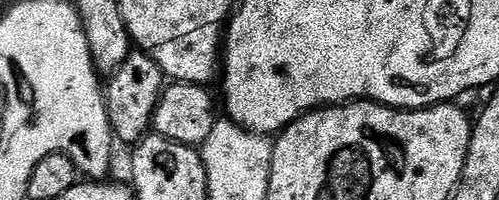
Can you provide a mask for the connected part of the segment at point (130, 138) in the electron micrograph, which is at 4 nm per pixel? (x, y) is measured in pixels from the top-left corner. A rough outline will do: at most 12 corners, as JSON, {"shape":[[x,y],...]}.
{"shape":[[144,50],[108,75],[105,107],[118,143],[153,130],[165,73]]}

